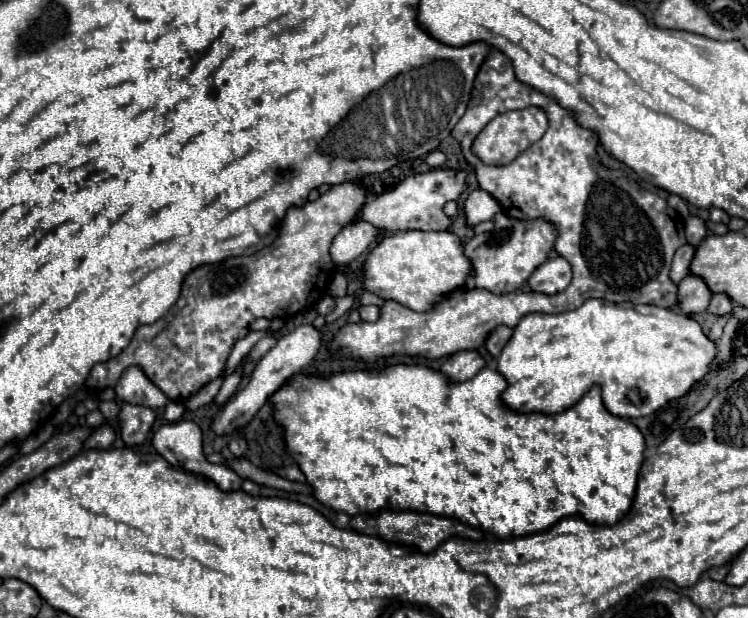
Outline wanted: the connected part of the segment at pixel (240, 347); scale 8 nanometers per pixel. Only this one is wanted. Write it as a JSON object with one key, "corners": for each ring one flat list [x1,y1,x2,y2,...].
{"corners":[[248,332,248,336,244,336,244,338,240,338,236,344,234,344,234,348,232,348,232,352,230,352,230,356,228,356,228,362,226,362,226,376,230,376,234,370,236,370,236,366,240,364,240,360,250,352,250,348,260,340,260,338,264,338,266,336,266,332]]}

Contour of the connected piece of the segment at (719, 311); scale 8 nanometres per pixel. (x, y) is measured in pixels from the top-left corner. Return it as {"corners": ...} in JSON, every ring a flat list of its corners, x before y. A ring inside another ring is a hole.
{"corners":[[714,294,712,296,712,302,710,302,710,306,708,306,708,312,712,314,712,316,724,316,724,314,728,314,732,310,732,302,730,302,730,298,726,296,726,294]]}

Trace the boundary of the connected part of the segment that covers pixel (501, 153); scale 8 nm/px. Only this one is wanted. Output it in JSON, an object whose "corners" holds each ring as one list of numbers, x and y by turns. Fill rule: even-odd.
{"corners":[[524,110,496,116,475,138,472,151,487,165,506,166,524,152,524,138,516,142,516,134,524,134]]}

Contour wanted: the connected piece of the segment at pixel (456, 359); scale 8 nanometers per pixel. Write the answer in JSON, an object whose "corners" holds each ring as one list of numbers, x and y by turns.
{"corners":[[464,350,452,354,442,366,440,372,448,376,452,382,464,382,476,376,484,368,484,358,476,350]]}

